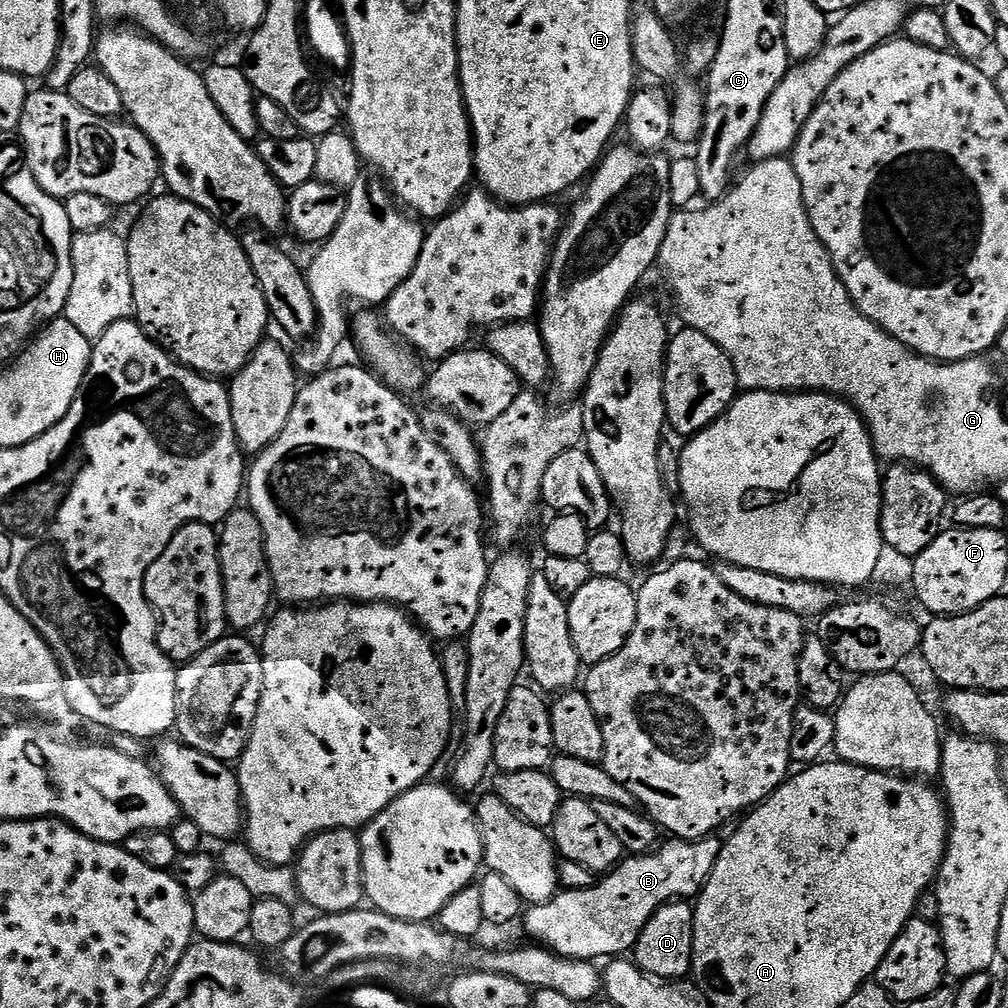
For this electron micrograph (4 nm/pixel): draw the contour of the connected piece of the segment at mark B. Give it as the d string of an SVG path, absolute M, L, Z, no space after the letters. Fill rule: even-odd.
M719 835L704 836L701 840L677 840L668 838L650 852L628 854L607 873L588 888L569 888L557 891L554 898L545 904L533 904L523 913L522 925L535 943L550 949L558 956L571 960L600 962L603 956L620 958L635 949L646 922L664 904L676 901L691 901L700 895L704 884L716 865L716 859L724 849L724 840Z

